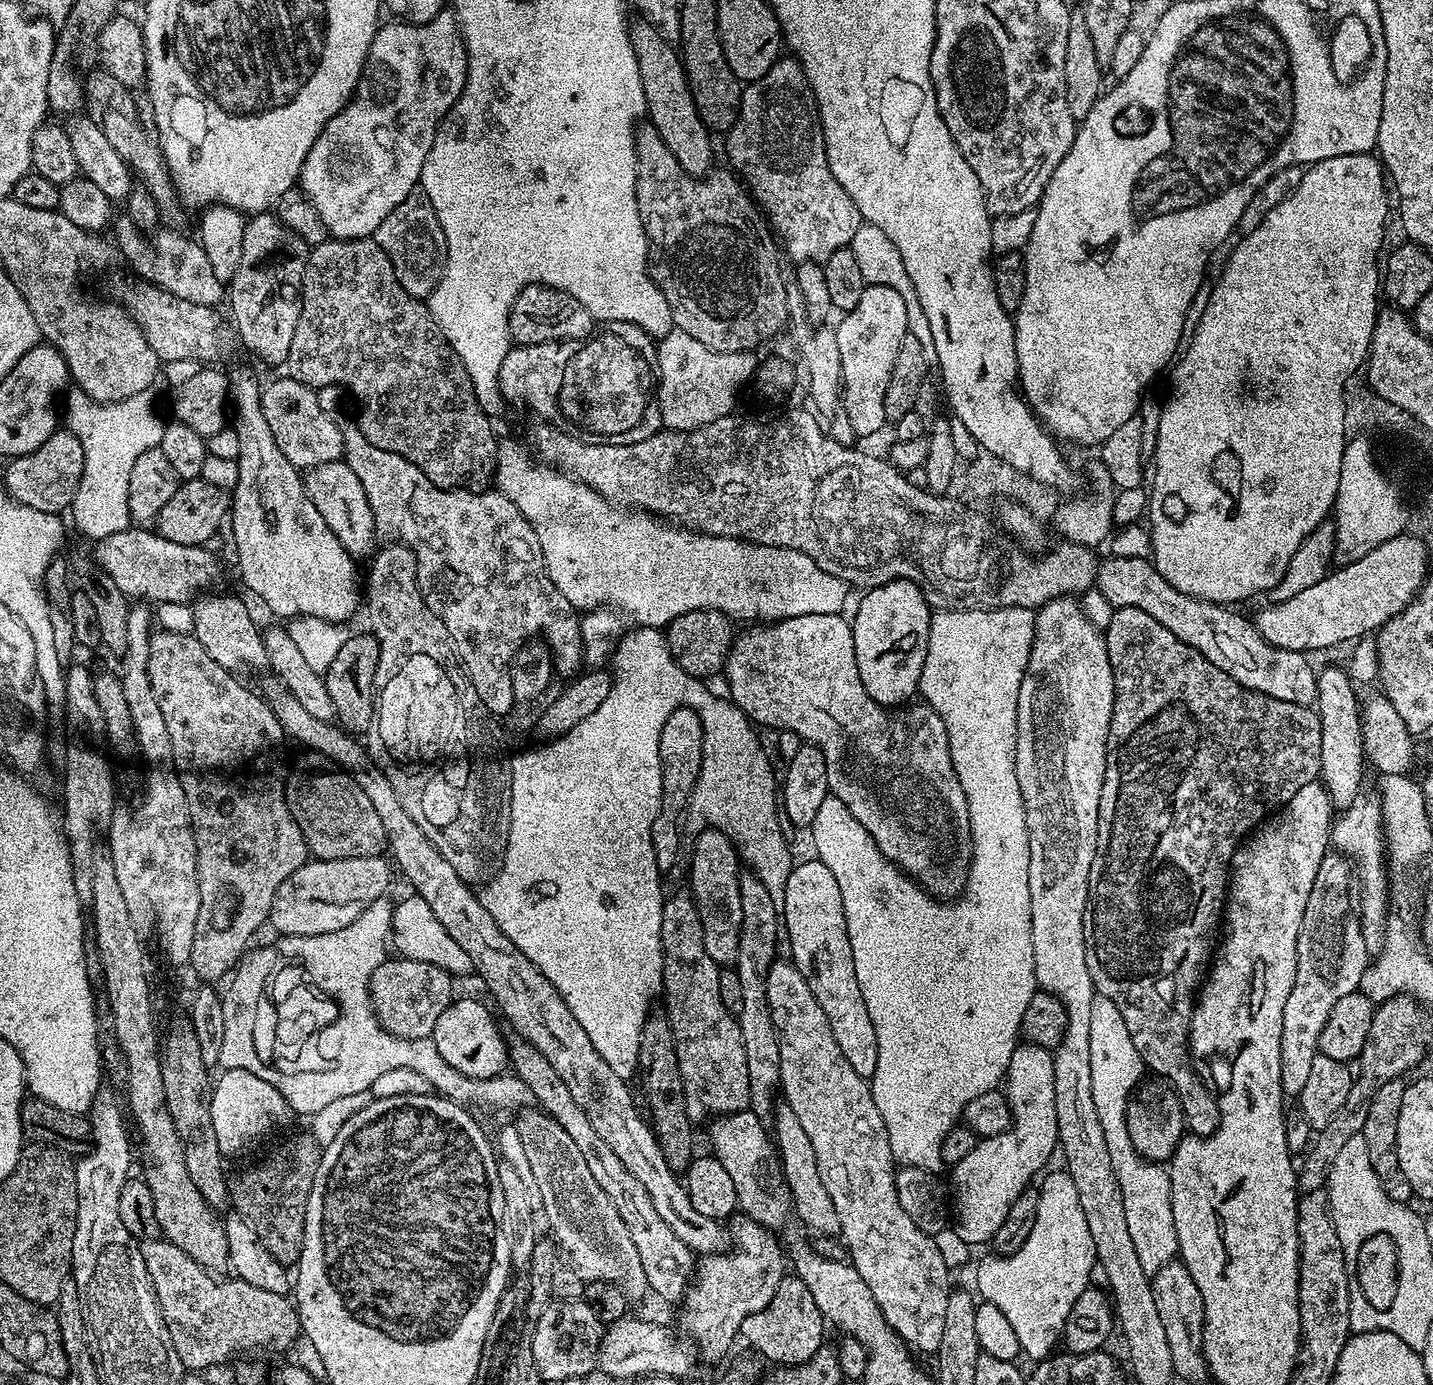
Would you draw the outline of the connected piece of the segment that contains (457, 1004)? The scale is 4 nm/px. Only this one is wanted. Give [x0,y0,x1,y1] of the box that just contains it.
[430,999,509,1078]

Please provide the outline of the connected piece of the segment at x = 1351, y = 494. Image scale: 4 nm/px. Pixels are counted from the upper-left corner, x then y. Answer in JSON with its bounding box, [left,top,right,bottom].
[1334,436,1410,565]

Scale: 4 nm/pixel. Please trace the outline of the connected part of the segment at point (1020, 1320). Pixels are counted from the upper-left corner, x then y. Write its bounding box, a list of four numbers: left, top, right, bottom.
[975,1171,1096,1362]

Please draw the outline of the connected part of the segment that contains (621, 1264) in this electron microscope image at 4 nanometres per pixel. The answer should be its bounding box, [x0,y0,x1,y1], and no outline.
[515,1111,649,1302]

